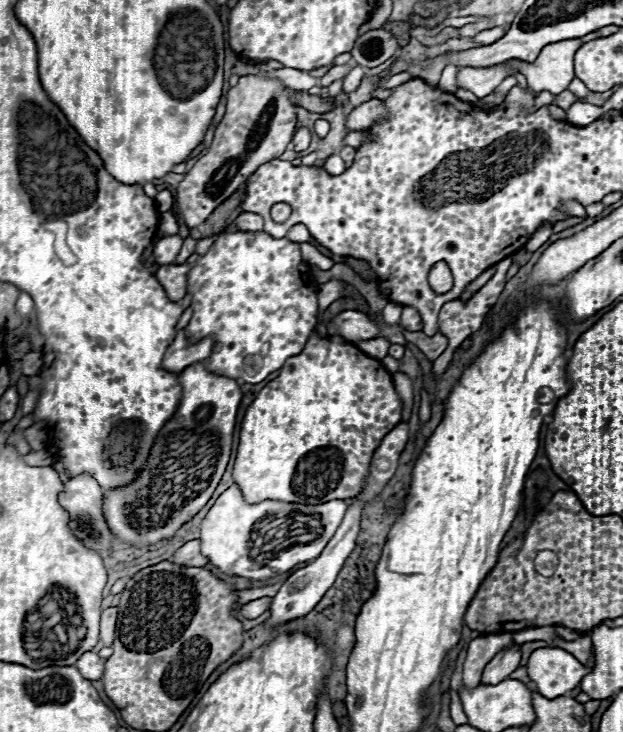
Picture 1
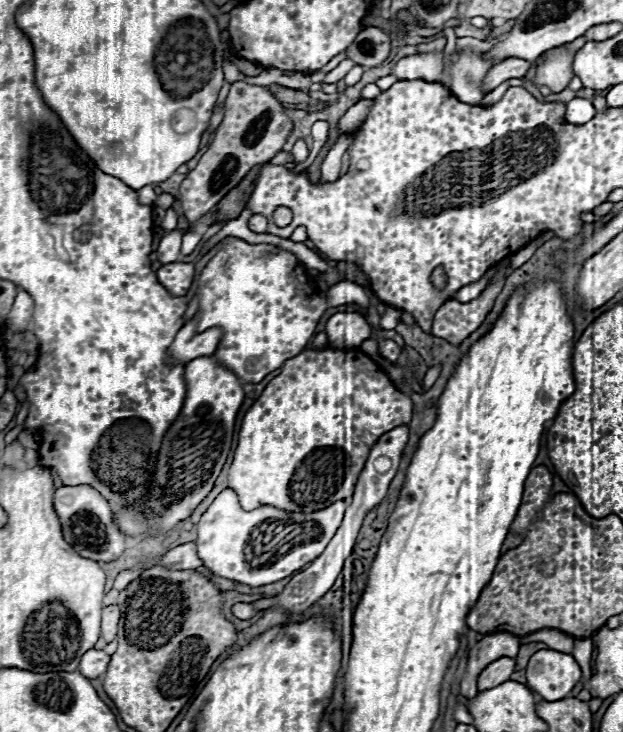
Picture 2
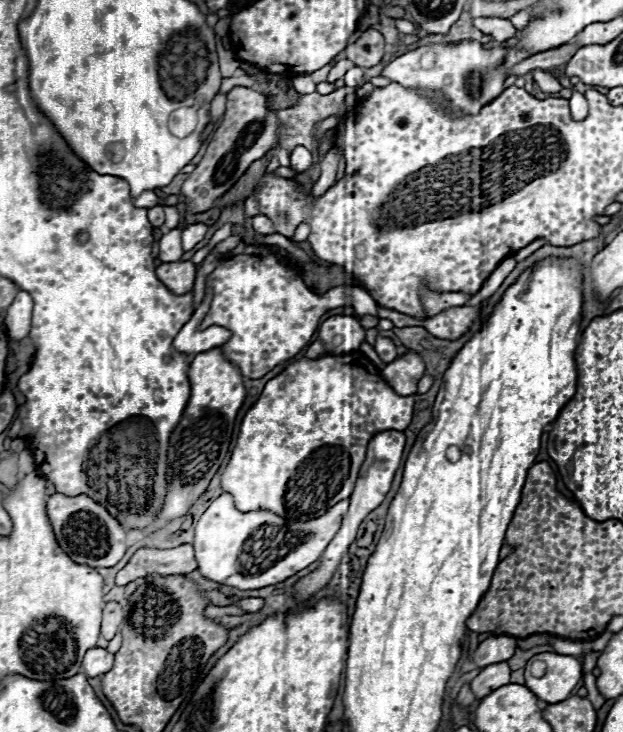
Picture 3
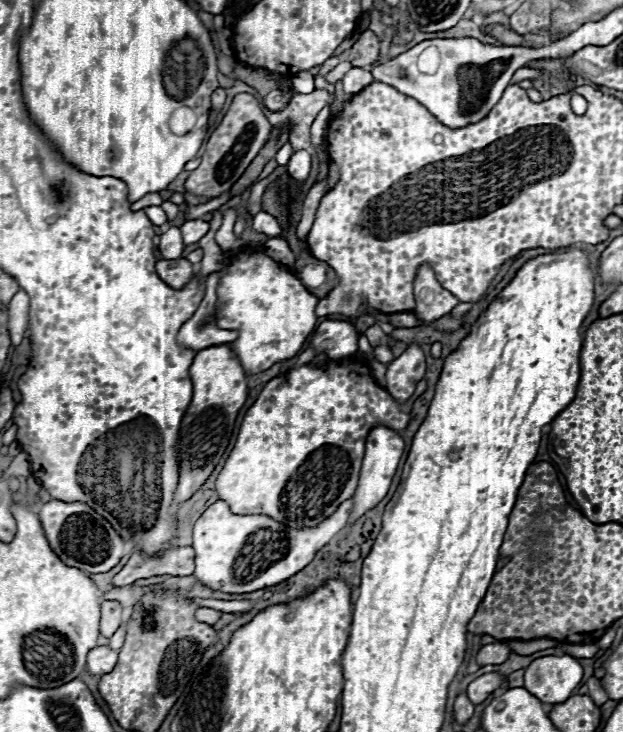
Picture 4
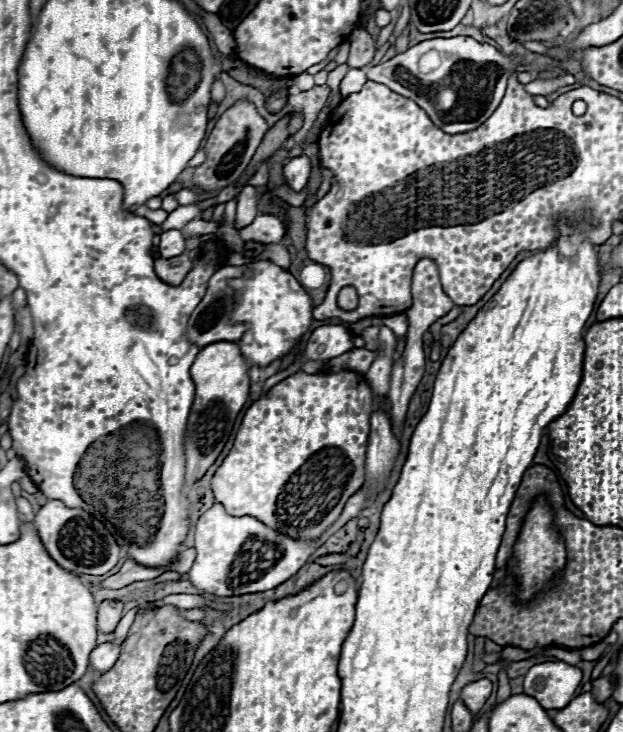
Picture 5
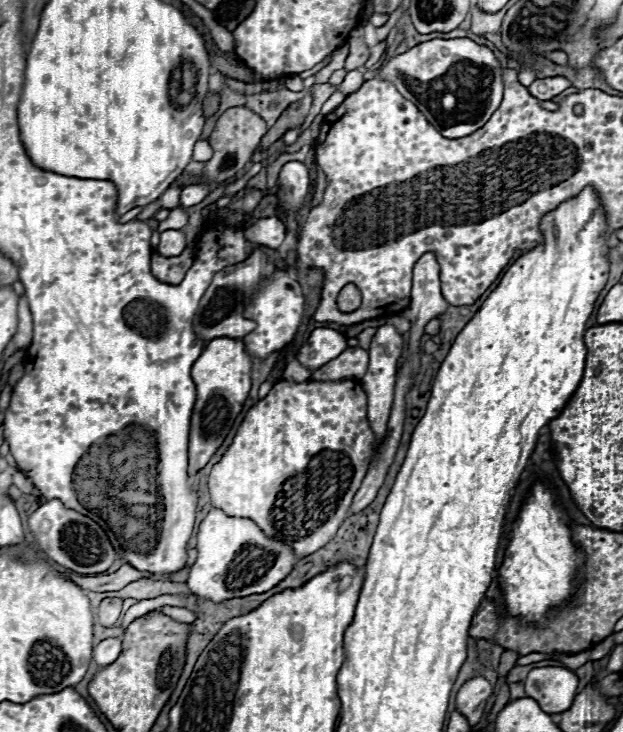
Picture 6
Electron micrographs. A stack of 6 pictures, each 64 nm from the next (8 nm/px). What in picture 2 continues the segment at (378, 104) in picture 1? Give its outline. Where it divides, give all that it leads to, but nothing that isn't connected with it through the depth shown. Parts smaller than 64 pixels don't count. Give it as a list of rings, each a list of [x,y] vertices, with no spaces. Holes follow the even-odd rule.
[[[358,100],[352,108],[348,108],[348,112],[340,118],[338,128],[340,132],[348,132],[348,130],[356,130],[368,116],[368,110],[372,106],[372,100]]]

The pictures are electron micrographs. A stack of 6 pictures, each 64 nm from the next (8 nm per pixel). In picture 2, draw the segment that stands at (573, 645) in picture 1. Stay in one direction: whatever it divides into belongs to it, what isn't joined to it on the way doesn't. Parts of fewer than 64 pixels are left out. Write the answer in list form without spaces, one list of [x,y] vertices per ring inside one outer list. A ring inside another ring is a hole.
[[[590,638],[575,639],[574,650],[572,651],[573,657],[578,662],[582,670],[583,681],[589,680],[593,675],[590,660],[594,650],[593,641]]]

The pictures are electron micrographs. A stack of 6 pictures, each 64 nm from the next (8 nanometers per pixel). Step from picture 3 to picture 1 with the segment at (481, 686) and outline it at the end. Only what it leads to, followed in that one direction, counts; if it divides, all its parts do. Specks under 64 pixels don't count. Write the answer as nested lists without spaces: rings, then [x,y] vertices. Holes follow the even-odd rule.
[[[502,650],[498,652],[492,662],[484,668],[482,684],[498,684],[500,680],[506,680],[520,664],[520,650]]]

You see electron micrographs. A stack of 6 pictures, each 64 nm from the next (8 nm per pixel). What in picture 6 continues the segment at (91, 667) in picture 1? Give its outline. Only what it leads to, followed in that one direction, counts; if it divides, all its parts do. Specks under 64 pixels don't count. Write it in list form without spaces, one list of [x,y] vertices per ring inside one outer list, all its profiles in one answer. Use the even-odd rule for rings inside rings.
[[[120,636],[118,638],[106,638],[106,640],[102,640],[94,648],[94,660],[96,660],[96,664],[100,668],[112,664],[118,658],[118,654],[120,654],[120,644],[122,644],[122,638]]]

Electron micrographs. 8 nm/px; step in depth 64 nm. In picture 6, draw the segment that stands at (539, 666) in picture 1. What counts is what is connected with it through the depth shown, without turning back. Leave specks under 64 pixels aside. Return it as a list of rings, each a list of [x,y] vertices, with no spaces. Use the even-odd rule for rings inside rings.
[[[546,666],[530,670],[524,686],[526,696],[534,698],[544,712],[560,714],[572,706],[578,678],[568,668]]]

